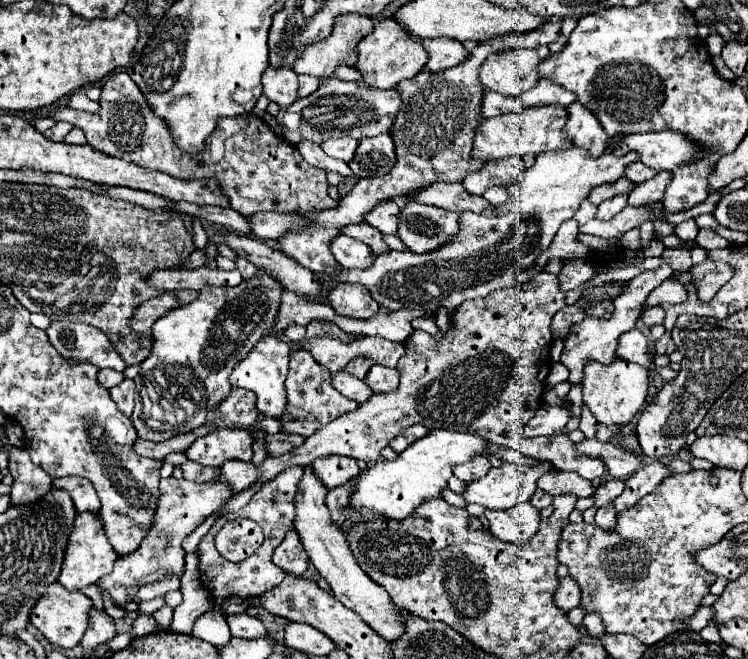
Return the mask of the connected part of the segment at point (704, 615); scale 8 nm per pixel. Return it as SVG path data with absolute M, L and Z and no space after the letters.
M700 606L698 610L696 610L696 614L694 616L690 616L690 618L686 618L684 620L684 624L692 630L692 632L700 632L704 626L708 626L710 624L710 618L712 618L712 608L704 608L704 606Z

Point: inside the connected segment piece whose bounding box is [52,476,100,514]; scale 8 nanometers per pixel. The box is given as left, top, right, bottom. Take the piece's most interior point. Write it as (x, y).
(82, 492)

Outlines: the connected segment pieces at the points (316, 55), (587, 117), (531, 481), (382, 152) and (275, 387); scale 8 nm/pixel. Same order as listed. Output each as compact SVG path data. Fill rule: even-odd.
M342 14L334 18L334 30L328 38L306 46L306 52L294 62L294 72L296 74L308 74L308 76L330 76L334 72L336 66L346 64L346 66L354 66L356 58L358 58L358 42L368 36L374 30L374 22L368 16L360 16L360 14Z
M574 102L568 106L568 122L562 130L564 130L564 136L572 138L574 146L586 148L592 156L600 156L606 148L608 134L602 130L594 114L582 108L580 102Z
M546 460L536 466L526 466L526 470L520 470L516 464L502 464L500 468L492 468L484 478L474 480L474 484L466 484L462 498L492 510L512 508L530 500L536 490L536 480L546 474L548 468L552 468L552 464Z
M380 134L374 138L360 140L354 160L350 162L350 168L358 178L384 176L386 172L390 172L390 168L394 168L394 160L396 160L396 146L392 136Z
M262 336L258 344L234 366L234 372L230 372L230 384L238 388L252 390L258 396L258 410L278 418L286 406L286 390L284 380L288 372L288 358L290 358L290 346L282 342L276 336Z

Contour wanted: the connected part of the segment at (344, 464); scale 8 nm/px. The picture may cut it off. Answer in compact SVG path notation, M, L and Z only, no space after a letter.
M324 456L314 460L312 464L314 474L318 476L318 480L330 490L336 488L352 478L358 476L360 468L358 462L354 458L346 458L346 456Z

